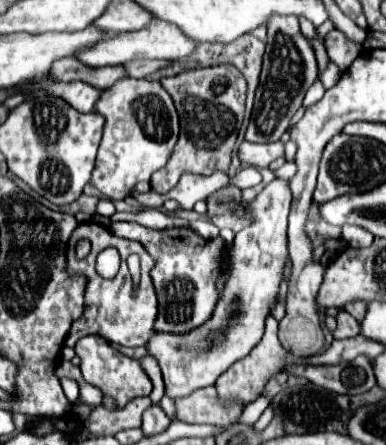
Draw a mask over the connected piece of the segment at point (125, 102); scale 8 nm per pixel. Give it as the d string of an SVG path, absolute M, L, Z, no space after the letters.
M125 79L101 93L95 111L107 119L107 125L103 129L91 183L109 199L127 199L135 183L149 181L155 171L167 165L179 135L175 105L161 83Z

